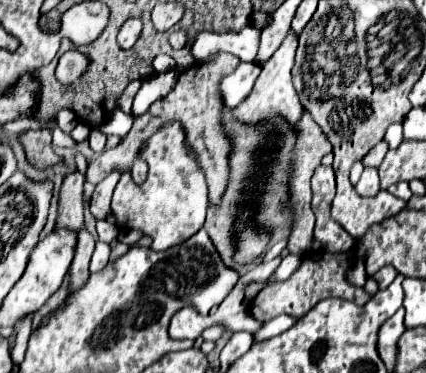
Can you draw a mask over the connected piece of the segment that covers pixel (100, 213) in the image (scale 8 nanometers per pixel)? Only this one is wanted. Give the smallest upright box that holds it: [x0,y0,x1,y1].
[90,171,120,219]

